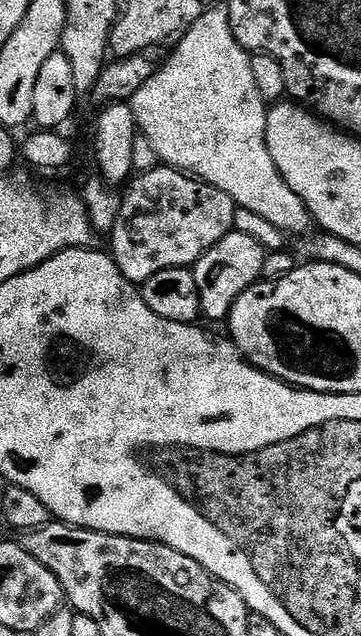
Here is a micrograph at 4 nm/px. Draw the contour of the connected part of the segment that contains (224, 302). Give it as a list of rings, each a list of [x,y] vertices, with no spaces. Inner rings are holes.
[[[233,229],[229,235],[222,237],[214,249],[210,249],[194,265],[194,274],[198,281],[200,309],[203,318],[227,320],[234,301],[246,293],[254,284],[261,282],[264,274],[264,257],[266,248],[252,235],[243,235],[240,229]]]

